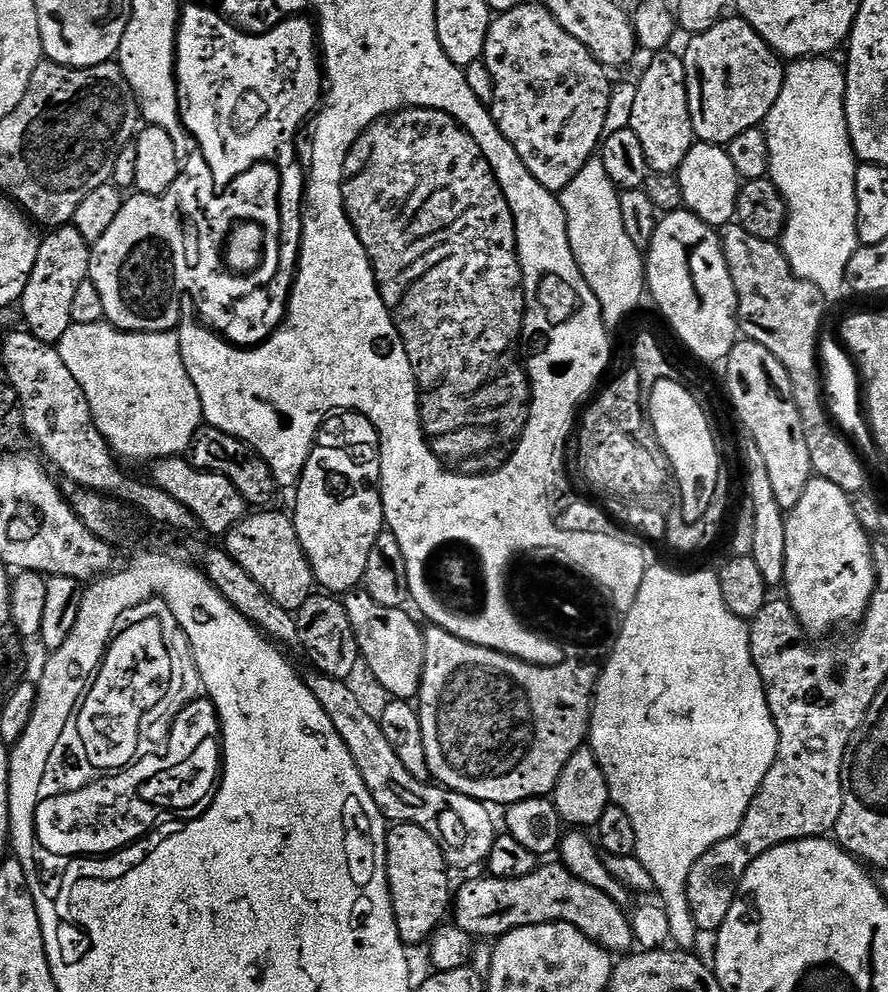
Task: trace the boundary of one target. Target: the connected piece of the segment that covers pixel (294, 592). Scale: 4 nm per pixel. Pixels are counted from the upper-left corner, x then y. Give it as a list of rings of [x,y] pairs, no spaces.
[[[256,510],[253,516],[252,513],[245,515],[223,537],[222,547],[278,606],[296,614],[313,594],[315,576],[302,550],[302,542],[298,542],[293,517],[268,511],[272,510]]]

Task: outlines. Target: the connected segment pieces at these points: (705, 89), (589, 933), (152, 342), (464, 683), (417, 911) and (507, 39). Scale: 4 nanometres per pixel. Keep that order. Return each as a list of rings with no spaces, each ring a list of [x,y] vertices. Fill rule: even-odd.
[[[721,18],[710,30],[693,35],[688,49],[682,52],[688,87],[688,105],[692,135],[699,143],[727,146],[738,134],[758,128],[767,120],[774,102],[784,85],[785,65],[768,44],[743,18]]]
[[[552,862],[541,863],[533,872],[526,874],[526,878],[517,880],[499,880],[493,876],[481,874],[477,880],[466,881],[457,892],[456,889],[454,892],[455,924],[473,938],[490,938],[486,936],[499,938],[527,924],[569,924],[582,930],[582,934],[586,934],[586,938],[590,938],[600,948],[607,950],[609,954],[627,953],[634,944],[629,913],[617,904],[614,898],[610,898],[605,892],[598,890],[598,886],[590,886],[579,880],[574,874],[567,872],[563,864],[548,863]]]
[[[107,322],[90,326],[71,324],[66,334],[62,334],[58,347],[62,362],[66,362],[70,374],[78,378],[78,386],[82,386],[86,402],[90,402],[90,414],[96,429],[121,461],[155,462],[169,456],[180,456],[191,449],[204,415],[198,390],[194,390],[194,382],[190,382],[190,374],[186,374],[184,369],[180,337],[175,331],[122,332]]]
[[[435,626],[424,628],[424,646],[418,711],[431,779],[449,792],[461,792],[489,806],[507,806],[539,796],[551,797],[566,762],[570,762],[572,755],[585,747],[588,740],[598,679],[588,662],[553,662],[544,668],[474,646]]]
[[[393,823],[388,830],[388,889],[392,899],[394,918],[398,934],[405,946],[423,945],[431,939],[432,933],[445,923],[444,911],[450,908],[450,888],[448,892],[448,872],[450,866],[444,860],[440,843],[426,830],[413,824]]]
[[[526,2],[522,6],[511,8],[509,12],[501,12],[493,19],[492,25],[488,27],[488,37],[484,43],[482,59],[490,70],[490,78],[494,78],[494,98],[490,105],[490,111],[498,130],[508,139],[510,146],[514,146],[514,150],[518,150],[518,158],[522,158],[526,170],[530,170],[530,174],[534,174],[534,178],[539,184],[546,186],[546,190],[551,192],[557,194],[563,192],[566,186],[570,186],[570,182],[574,182],[578,170],[582,170],[586,161],[593,159],[594,153],[602,143],[602,137],[606,132],[604,123],[608,120],[608,107],[612,104],[612,84],[608,81],[609,73],[604,65],[596,61],[594,54],[590,54],[590,50],[586,50],[586,46],[582,46],[582,42],[578,42],[578,38],[574,38],[574,34],[562,30],[559,22],[545,8],[539,8],[535,2]]]

